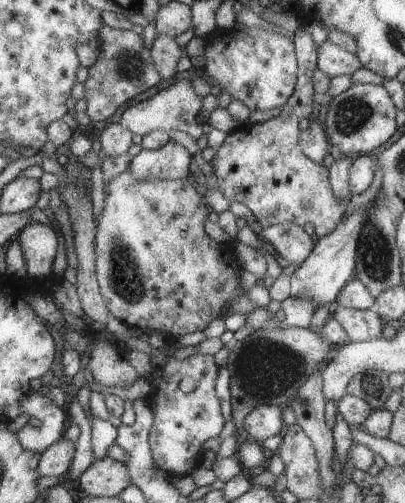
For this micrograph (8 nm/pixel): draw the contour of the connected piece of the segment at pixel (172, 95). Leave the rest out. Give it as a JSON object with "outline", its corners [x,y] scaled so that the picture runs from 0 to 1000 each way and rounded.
{"outline":[[[437,159],[430,169],[390,181],[360,201],[346,201],[336,209],[321,209],[301,221],[291,247],[321,260],[321,266],[356,270],[378,258],[402,258],[412,264],[437,258],[459,264],[474,276],[486,278],[499,266],[499,249],[489,237],[489,225],[499,221],[494,195],[474,175],[469,161]]]}

